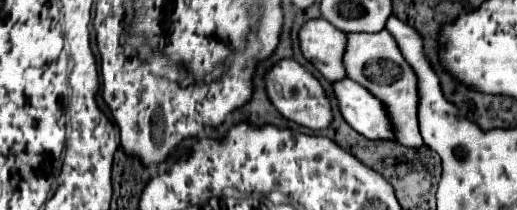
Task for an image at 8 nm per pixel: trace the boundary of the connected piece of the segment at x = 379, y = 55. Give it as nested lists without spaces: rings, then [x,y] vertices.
[[[388,30],[380,32],[348,32],[346,34],[346,48],[342,56],[342,64],[346,76],[358,84],[362,84],[368,92],[372,92],[386,108],[388,122],[396,140],[404,146],[418,148],[422,146],[422,138],[418,132],[418,118],[416,118],[416,74],[410,70],[408,62],[402,58],[396,40],[388,34]]]

